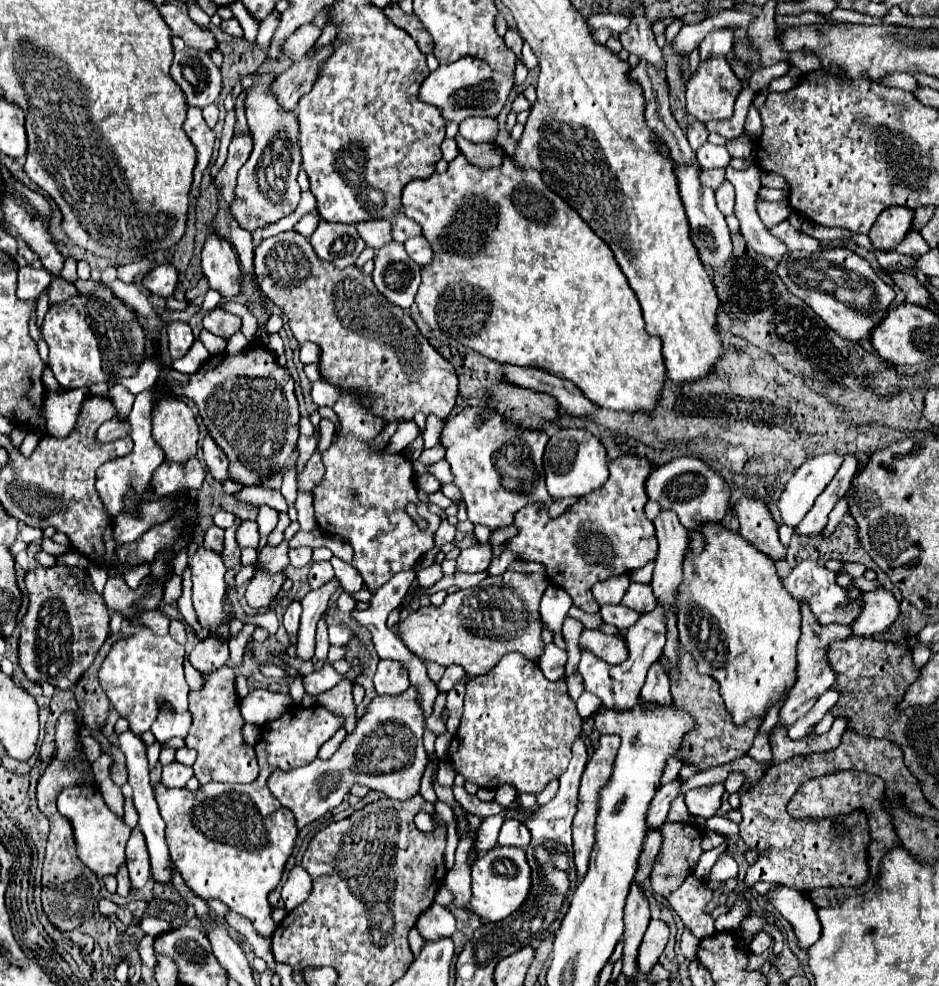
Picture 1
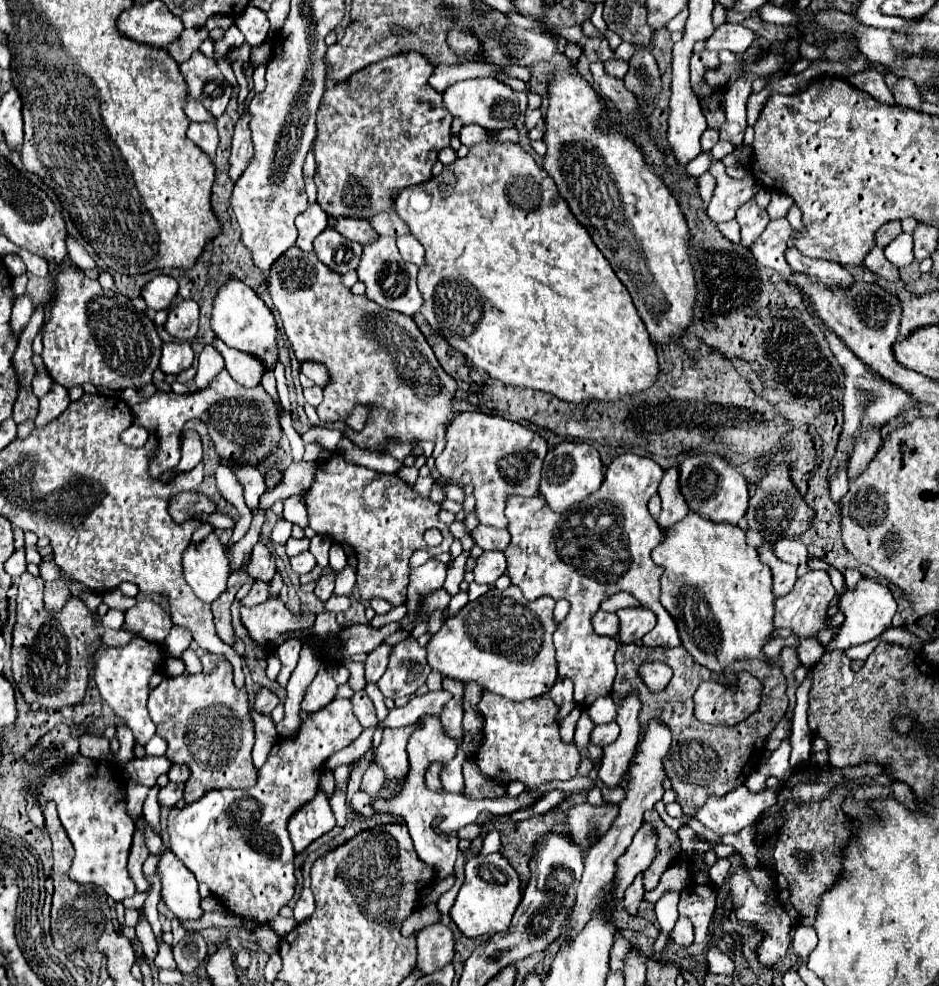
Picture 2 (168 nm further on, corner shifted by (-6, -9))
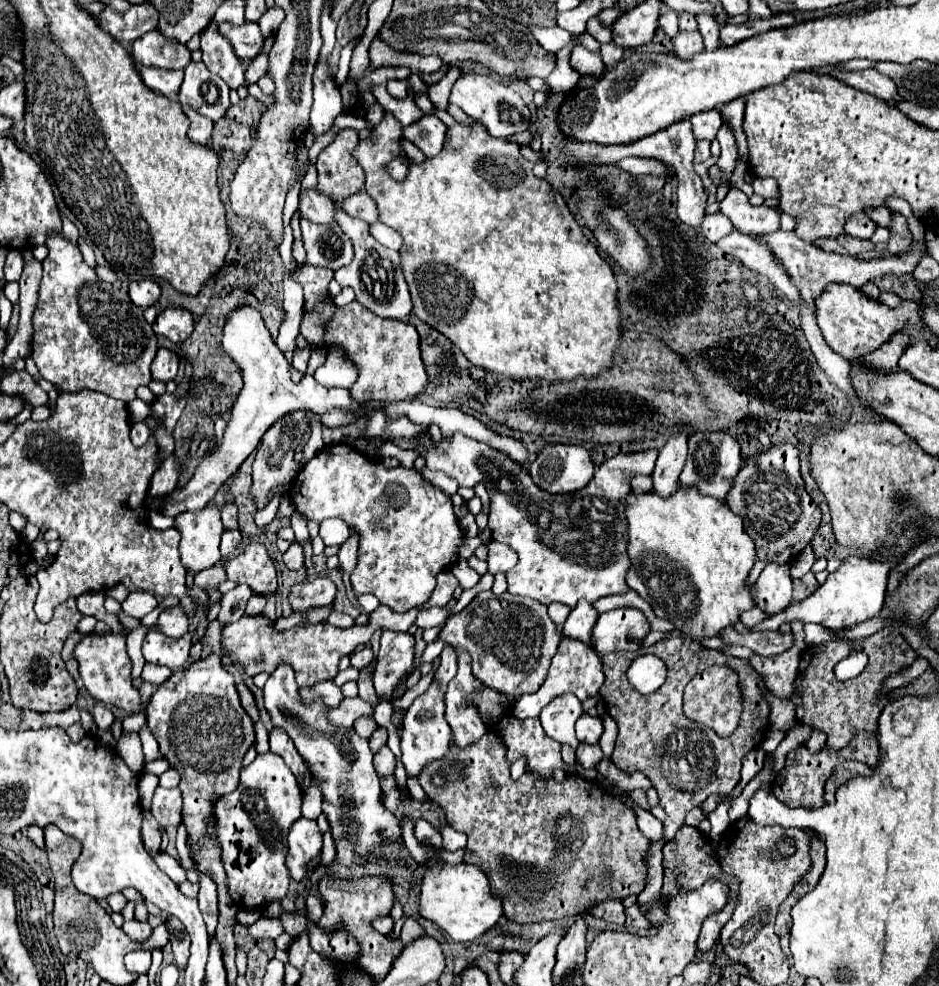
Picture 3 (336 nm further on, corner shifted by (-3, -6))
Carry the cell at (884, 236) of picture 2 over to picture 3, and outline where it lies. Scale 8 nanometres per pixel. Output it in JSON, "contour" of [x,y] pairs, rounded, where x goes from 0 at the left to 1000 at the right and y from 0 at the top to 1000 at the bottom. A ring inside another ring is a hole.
{"contour":[[[911,217],[902,223],[900,227],[900,235],[904,239],[911,239],[911,241],[919,241],[919,243],[925,243],[930,239],[930,235],[934,233],[934,227],[923,219],[923,217]]]}

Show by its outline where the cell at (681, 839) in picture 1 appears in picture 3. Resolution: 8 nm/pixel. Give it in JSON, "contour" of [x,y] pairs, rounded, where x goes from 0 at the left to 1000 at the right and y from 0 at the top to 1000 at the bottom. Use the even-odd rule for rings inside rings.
{"contour":[[[519,742],[495,761],[480,755],[476,769],[455,775],[455,781],[446,787],[446,795],[463,815],[472,817],[480,840],[497,846],[499,864],[495,866],[495,874],[504,874],[517,882],[523,892],[523,903],[536,913],[538,929],[551,937],[614,929],[623,919],[638,917],[646,911],[681,907],[689,897],[689,862],[693,852],[681,842],[674,819],[642,801],[627,799],[614,785],[604,785],[600,795],[589,789],[583,789],[580,795],[570,785],[557,785],[546,793],[538,773],[536,753],[525,742]],[[480,775],[493,775],[493,779],[485,781]],[[461,785],[470,785],[474,795],[463,797],[459,793]]]}

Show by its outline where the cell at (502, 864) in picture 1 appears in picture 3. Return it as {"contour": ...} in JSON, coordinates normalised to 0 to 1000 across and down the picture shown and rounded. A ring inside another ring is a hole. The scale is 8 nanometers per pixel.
{"contour":[[[506,876],[459,878],[448,897],[448,929],[463,935],[485,955],[502,955],[523,943],[536,929],[534,911],[525,909],[519,886]]]}

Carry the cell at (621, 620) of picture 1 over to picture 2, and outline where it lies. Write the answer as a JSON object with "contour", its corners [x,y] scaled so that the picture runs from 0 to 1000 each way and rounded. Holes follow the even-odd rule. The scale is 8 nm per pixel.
{"contour":[[[637,618],[630,626],[630,636],[637,644],[647,644],[647,646],[656,646],[658,642],[658,630],[654,622],[645,622],[641,618]]]}

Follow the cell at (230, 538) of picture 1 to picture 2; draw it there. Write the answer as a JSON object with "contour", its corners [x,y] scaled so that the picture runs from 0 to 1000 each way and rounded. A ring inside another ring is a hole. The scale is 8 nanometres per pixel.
{"contour":[[[247,470],[245,476],[249,478],[253,490],[260,494],[260,508],[266,516],[276,511],[277,502],[281,500],[279,480],[268,470]]]}

